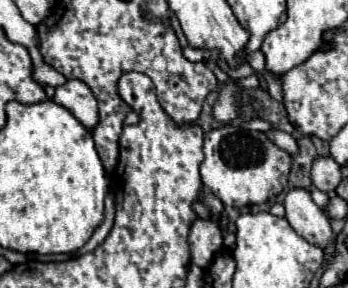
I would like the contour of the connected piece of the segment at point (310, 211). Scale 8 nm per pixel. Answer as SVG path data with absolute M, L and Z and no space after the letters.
M292 188L284 196L286 220L308 242L316 242L326 248L332 240L332 228L324 212L312 202L310 192L304 188Z

